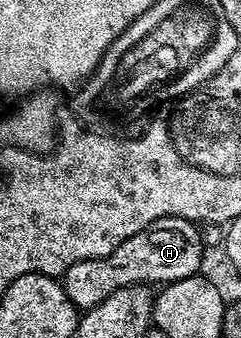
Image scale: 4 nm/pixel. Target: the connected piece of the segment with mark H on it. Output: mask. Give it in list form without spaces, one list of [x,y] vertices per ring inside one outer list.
[[[161,218],[148,228],[136,232],[120,248],[116,248],[108,256],[80,260],[72,264],[64,275],[66,295],[79,311],[85,312],[100,304],[112,292],[122,286],[139,284],[165,284],[195,277],[201,268],[204,239],[197,225],[186,218]]]

